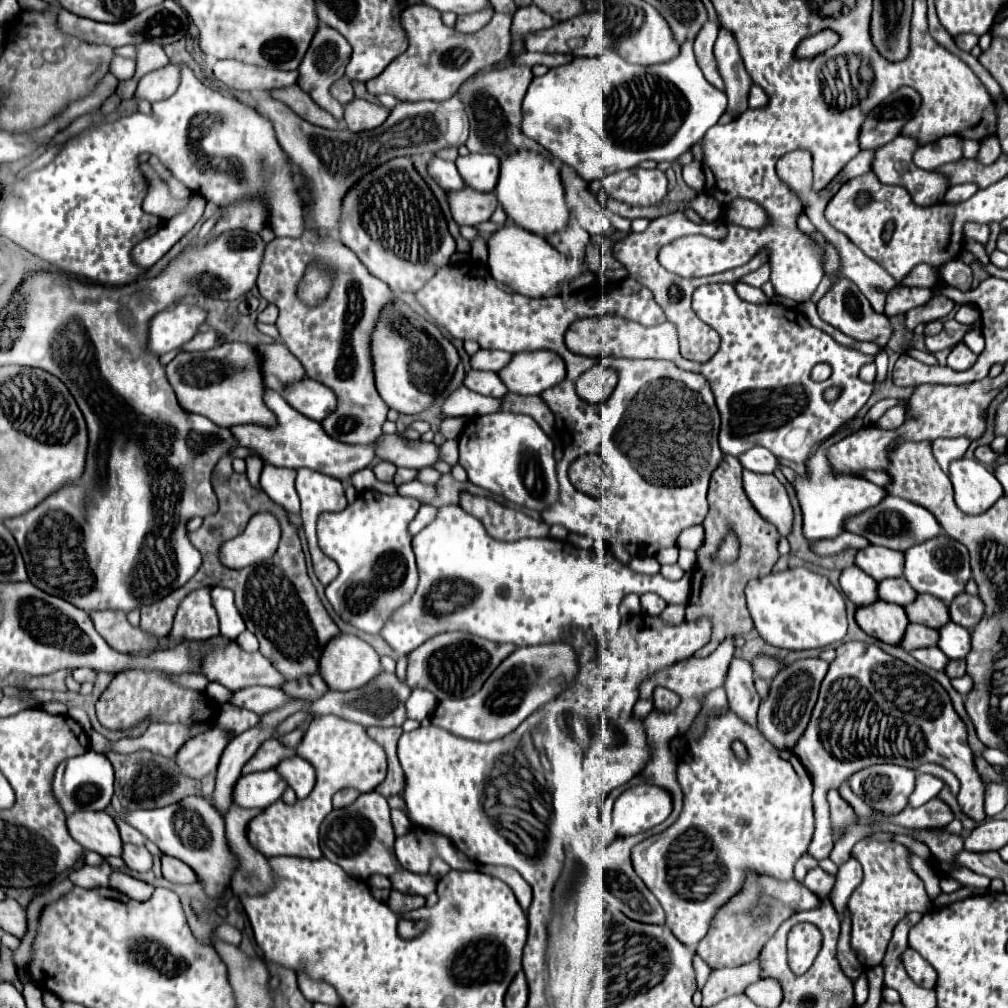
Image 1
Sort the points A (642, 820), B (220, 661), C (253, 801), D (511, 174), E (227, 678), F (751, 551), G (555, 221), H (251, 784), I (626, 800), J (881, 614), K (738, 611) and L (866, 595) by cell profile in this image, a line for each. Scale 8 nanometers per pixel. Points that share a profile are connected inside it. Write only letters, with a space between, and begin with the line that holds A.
A I
B E
C H
D G
F K
J
L

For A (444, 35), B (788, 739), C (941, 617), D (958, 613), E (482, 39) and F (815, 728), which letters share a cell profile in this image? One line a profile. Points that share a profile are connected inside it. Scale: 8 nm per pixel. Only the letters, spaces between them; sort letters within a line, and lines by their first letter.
A E
B
C
D
F

